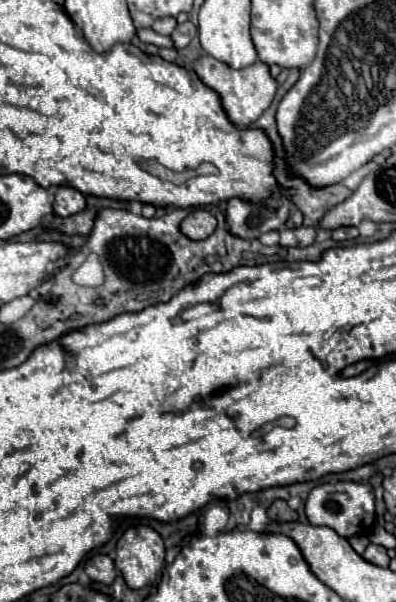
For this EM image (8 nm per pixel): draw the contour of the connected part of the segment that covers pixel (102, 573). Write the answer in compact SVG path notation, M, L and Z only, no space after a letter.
M95 555L87 561L85 565L85 573L97 581L97 583L103 583L103 585L111 585L113 579L115 579L115 565L113 565L113 559L107 557L107 555Z

